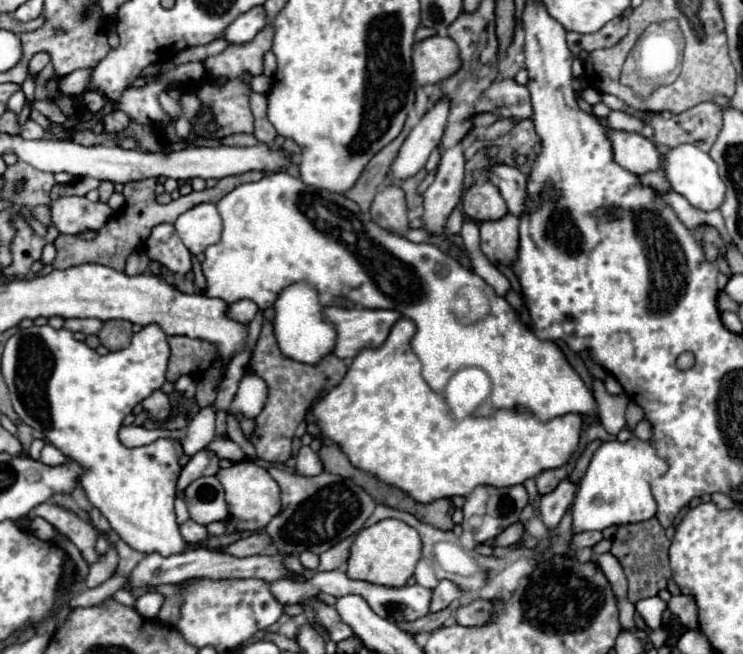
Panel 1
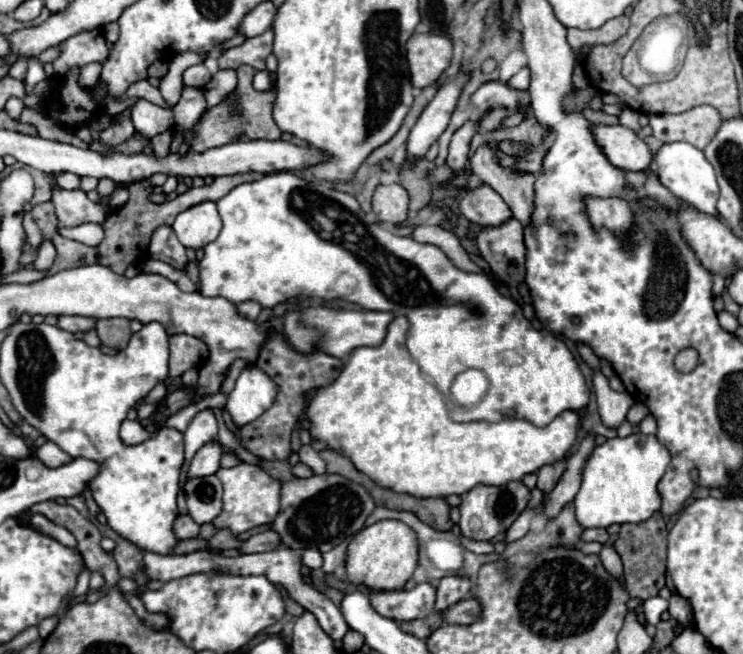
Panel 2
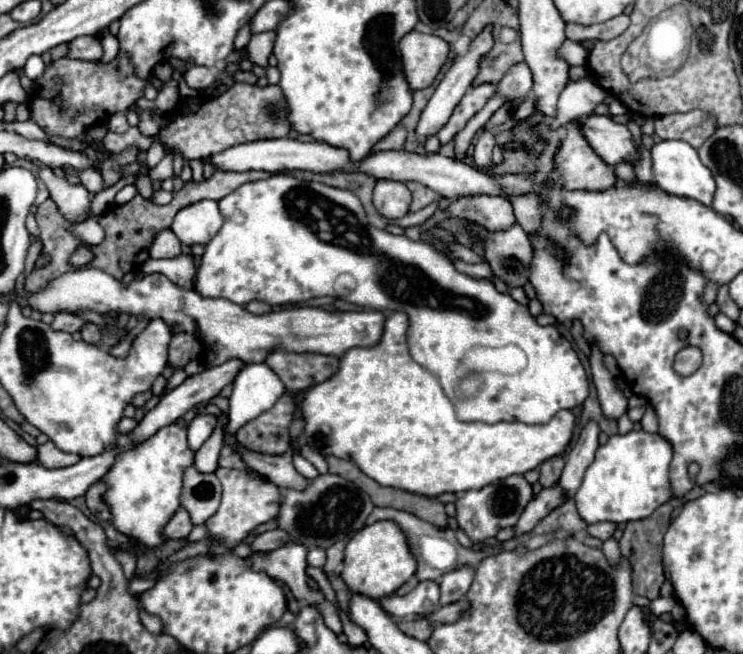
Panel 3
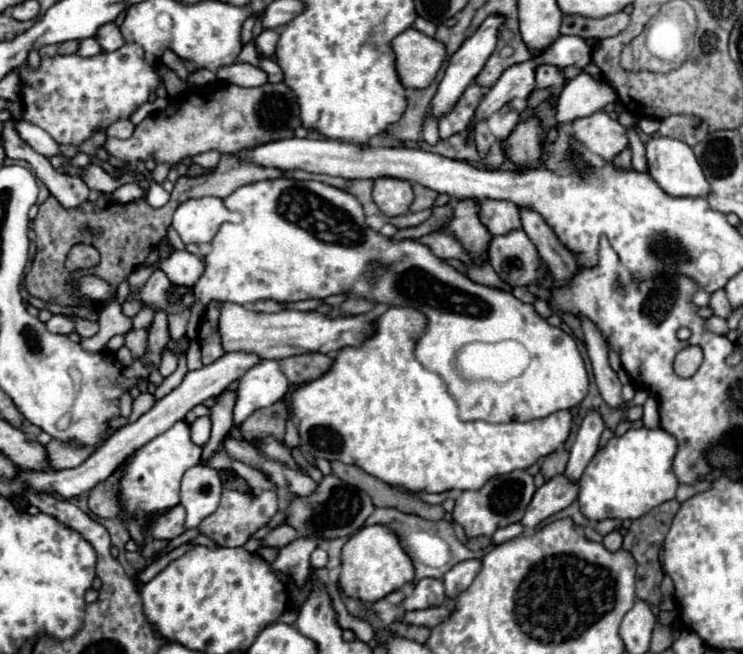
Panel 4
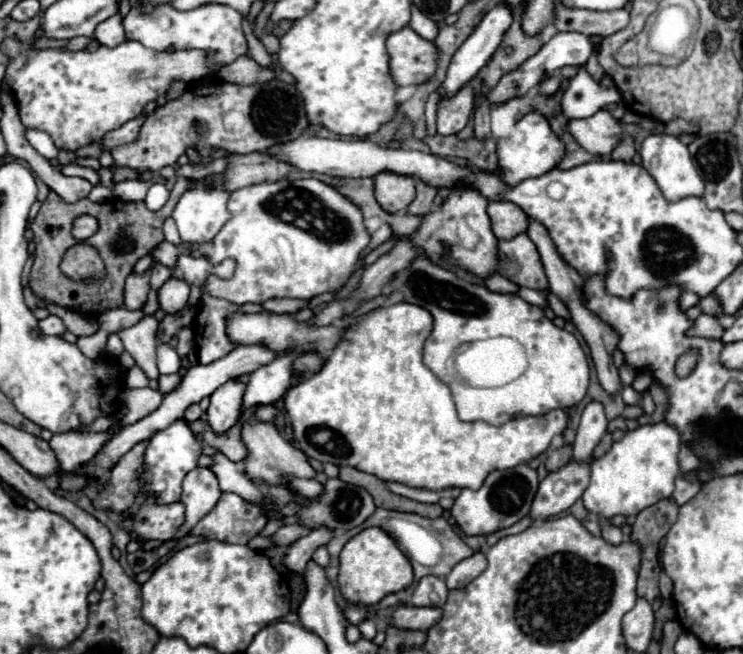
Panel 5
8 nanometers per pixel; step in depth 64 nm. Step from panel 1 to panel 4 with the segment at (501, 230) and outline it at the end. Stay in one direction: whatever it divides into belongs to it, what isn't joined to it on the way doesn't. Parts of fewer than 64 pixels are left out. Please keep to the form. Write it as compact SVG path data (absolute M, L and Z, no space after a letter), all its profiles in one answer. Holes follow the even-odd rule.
M524 230L492 236L488 246L488 262L494 272L512 288L536 284L536 280L544 274L540 268L538 250Z

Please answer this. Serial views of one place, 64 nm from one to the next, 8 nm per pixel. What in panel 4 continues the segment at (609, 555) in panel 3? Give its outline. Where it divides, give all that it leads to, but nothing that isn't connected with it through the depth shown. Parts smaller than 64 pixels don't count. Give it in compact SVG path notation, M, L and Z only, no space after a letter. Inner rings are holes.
M614 530L614 532L606 534L602 544L604 544L610 552L618 552L618 550L622 548L622 536L620 536L620 532L618 532L618 530Z

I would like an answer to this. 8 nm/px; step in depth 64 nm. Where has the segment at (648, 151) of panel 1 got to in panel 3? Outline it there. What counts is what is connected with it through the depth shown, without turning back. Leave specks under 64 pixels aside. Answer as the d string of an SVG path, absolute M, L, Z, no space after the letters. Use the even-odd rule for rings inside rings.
M588 116L582 120L582 132L594 152L608 164L620 162L636 164L640 160L640 146L632 140L630 130L624 124L616 124L610 116Z

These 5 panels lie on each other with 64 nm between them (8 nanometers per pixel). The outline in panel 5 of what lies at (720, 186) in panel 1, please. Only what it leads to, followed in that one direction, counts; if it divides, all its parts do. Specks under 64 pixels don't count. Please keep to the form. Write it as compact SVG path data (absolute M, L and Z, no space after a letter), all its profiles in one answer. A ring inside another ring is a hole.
M650 134L642 144L640 144L640 156L642 156L642 166L650 172L650 176L656 180L660 190L668 200L680 200L686 196L702 196L704 194L704 180L688 152L688 146L676 140L674 136L668 134Z

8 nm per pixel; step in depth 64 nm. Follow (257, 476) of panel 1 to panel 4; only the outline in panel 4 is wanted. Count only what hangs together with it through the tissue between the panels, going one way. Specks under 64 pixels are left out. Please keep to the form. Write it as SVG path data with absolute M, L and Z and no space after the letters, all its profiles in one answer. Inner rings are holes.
M224 486L222 490L222 500L218 510L204 518L202 524L198 526L202 534L210 536L218 546L226 546L226 548L236 548L236 546L244 546L246 540L262 526L268 524L268 520L278 512L278 494L274 490L264 490L260 494L254 492L240 492L236 488L228 488Z

